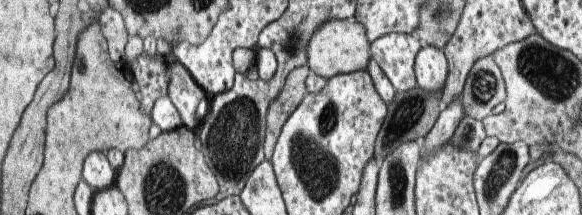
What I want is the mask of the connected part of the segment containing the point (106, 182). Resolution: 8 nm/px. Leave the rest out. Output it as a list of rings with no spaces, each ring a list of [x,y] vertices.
[[[91,152],[84,164],[81,180],[96,193],[113,187],[117,180],[116,171],[110,166],[104,152]]]

